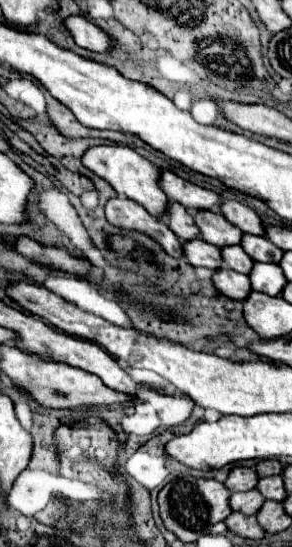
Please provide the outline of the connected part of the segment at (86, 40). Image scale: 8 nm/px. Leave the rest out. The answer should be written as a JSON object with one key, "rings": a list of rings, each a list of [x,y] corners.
{"rings":[[[69,16],[61,20],[61,24],[71,34],[75,44],[81,48],[87,48],[91,52],[101,52],[101,54],[107,54],[113,48],[111,36],[103,28],[89,22],[85,16]]]}

